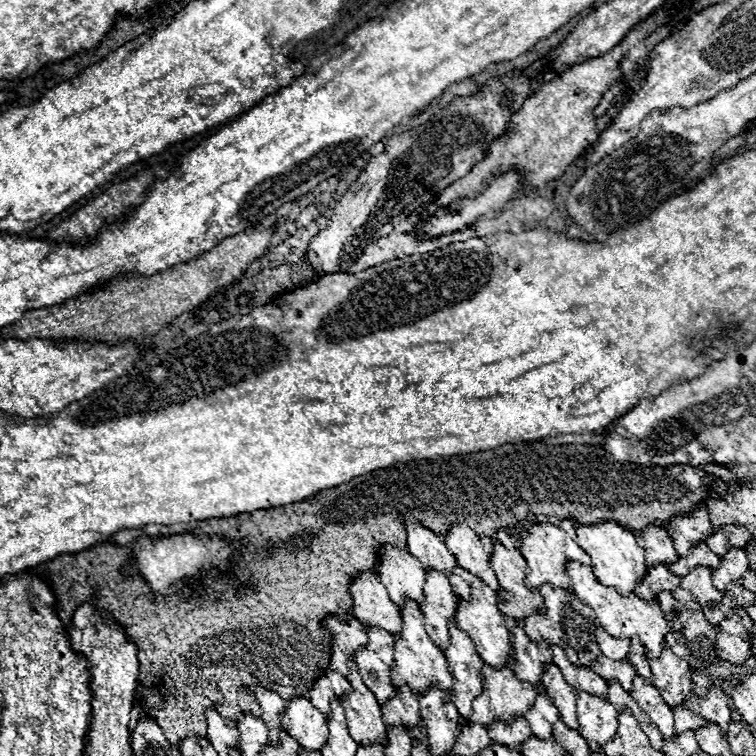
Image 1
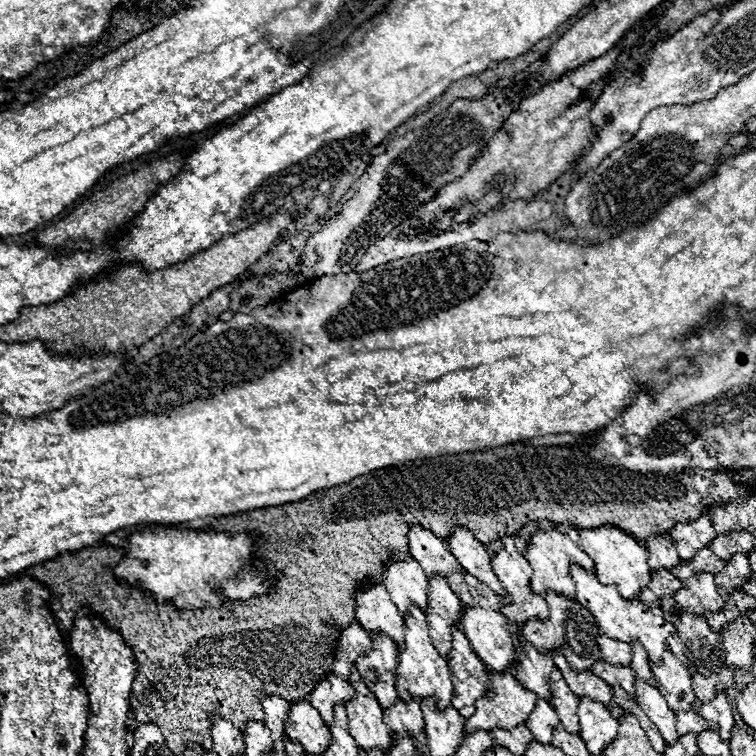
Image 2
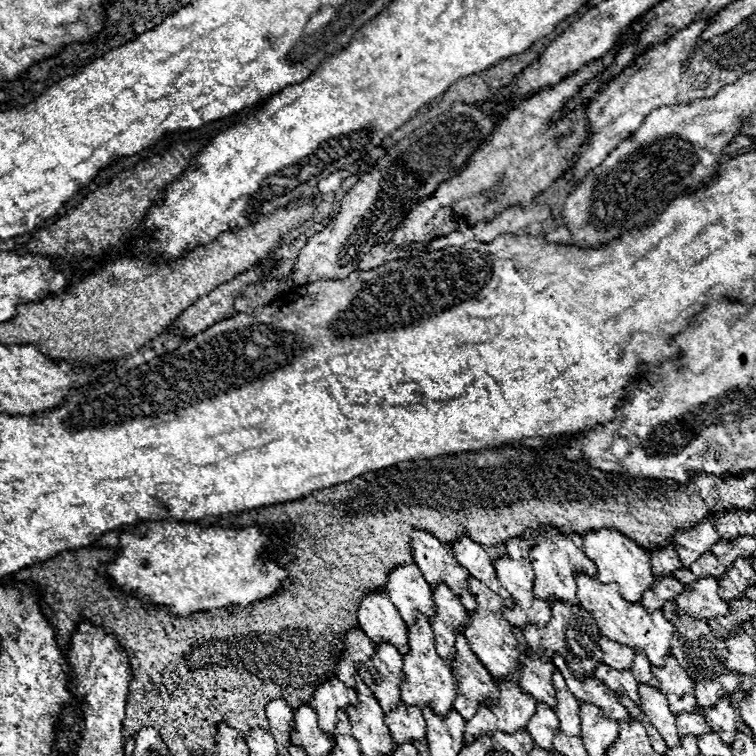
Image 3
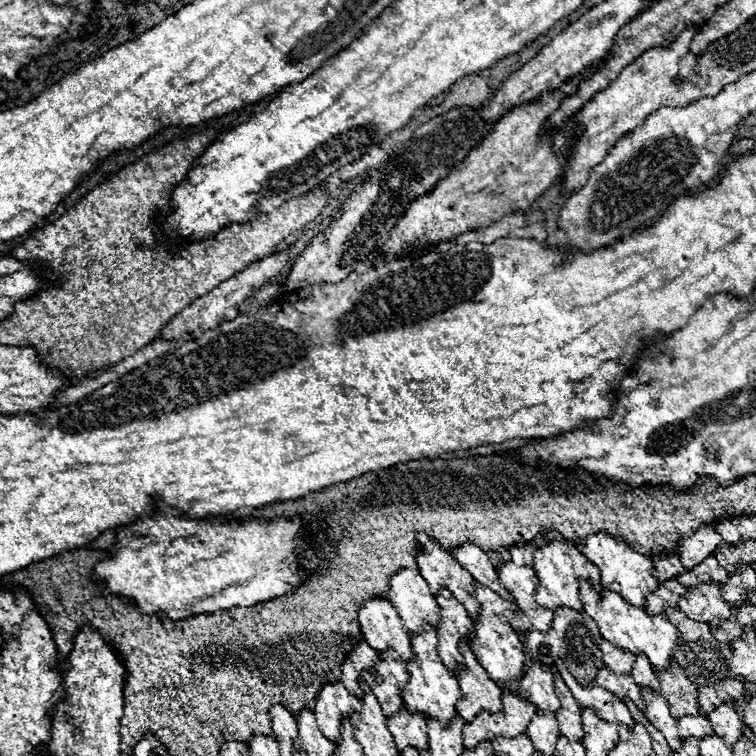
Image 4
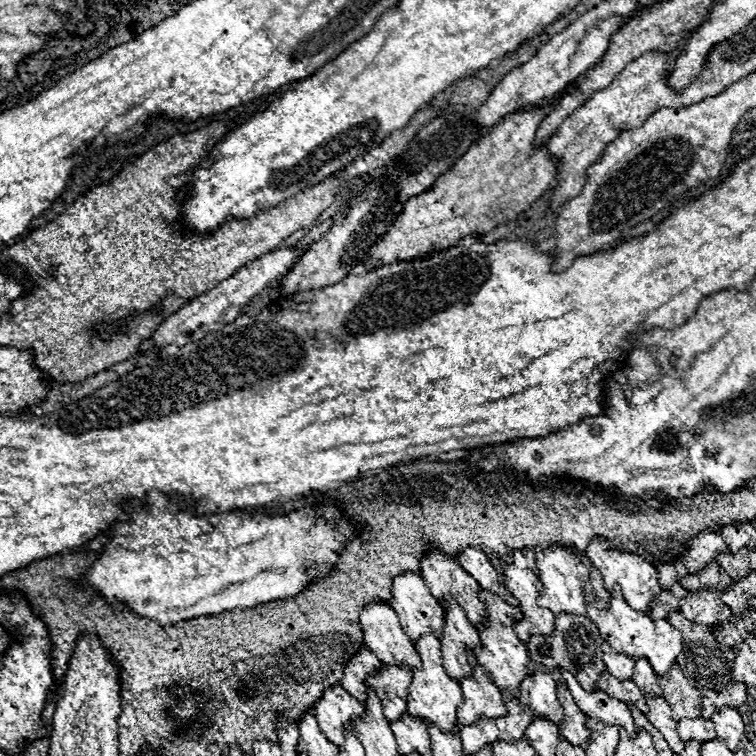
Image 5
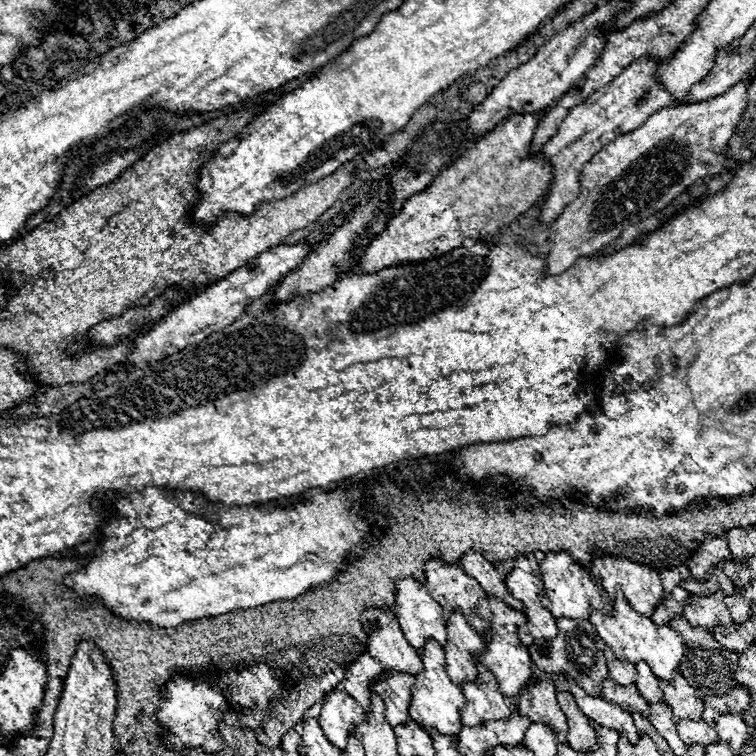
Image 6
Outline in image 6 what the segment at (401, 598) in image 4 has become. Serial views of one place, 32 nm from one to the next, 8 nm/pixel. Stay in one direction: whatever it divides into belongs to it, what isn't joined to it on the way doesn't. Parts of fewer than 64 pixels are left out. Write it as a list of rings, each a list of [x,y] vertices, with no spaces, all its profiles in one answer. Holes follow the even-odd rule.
[[[404,578],[398,582],[396,614],[400,630],[404,632],[408,644],[422,658],[422,646],[428,638],[436,640],[442,648],[446,646],[446,624],[442,616],[442,606],[432,600],[426,586],[414,578]]]

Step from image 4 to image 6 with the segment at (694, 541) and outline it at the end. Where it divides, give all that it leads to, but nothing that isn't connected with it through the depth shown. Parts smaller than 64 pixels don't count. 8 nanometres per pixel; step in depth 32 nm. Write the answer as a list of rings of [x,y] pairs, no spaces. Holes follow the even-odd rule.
[[[706,538],[698,548],[698,552],[686,562],[686,566],[696,580],[704,582],[708,580],[708,572],[712,572],[714,568],[720,568],[724,560],[730,560],[730,558],[732,554],[724,538]]]

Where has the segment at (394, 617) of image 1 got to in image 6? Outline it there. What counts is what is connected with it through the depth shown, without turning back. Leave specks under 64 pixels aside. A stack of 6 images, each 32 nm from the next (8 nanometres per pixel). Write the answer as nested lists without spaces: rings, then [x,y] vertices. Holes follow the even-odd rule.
[[[366,610],[362,620],[378,622],[378,630],[372,632],[370,636],[368,652],[372,658],[380,662],[384,670],[396,672],[396,674],[410,674],[410,676],[418,676],[424,672],[422,660],[410,648],[408,640],[404,638],[392,614],[384,610]]]

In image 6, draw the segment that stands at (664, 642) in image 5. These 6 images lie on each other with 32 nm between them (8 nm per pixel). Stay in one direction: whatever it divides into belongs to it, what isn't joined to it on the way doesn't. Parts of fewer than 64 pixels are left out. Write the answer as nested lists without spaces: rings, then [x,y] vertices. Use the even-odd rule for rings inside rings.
[[[622,596],[614,600],[614,612],[616,612],[616,616],[604,616],[602,612],[590,614],[590,622],[594,624],[598,636],[604,640],[604,644],[610,646],[612,652],[620,660],[626,660],[630,664],[646,662],[656,678],[672,684],[672,674],[678,670],[680,658],[684,656],[684,644],[682,644],[682,638],[678,636],[678,632],[674,632],[670,626],[656,626],[650,618],[636,612],[628,604],[628,600]]]

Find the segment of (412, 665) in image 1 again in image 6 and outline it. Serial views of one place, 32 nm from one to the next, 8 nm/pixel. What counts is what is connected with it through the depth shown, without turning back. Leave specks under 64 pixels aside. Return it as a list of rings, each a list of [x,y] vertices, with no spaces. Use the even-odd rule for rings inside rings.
[[[434,640],[426,642],[422,660],[424,660],[424,674],[416,676],[412,704],[410,704],[410,718],[416,724],[420,724],[426,732],[436,730],[438,734],[444,734],[444,736],[450,736],[456,740],[460,736],[460,730],[462,730],[460,710],[466,706],[466,698],[464,698],[462,690],[456,688],[456,684],[452,684],[452,680],[448,678],[444,650]]]

